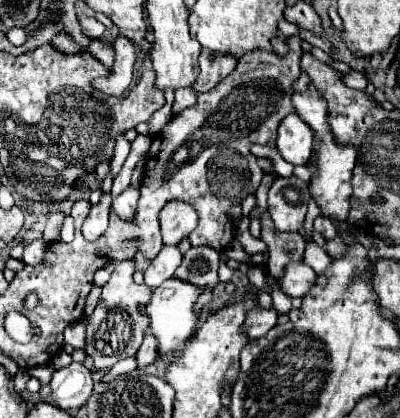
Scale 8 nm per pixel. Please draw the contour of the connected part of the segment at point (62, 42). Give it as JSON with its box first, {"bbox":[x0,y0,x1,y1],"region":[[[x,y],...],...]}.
{"bbox":[52,32,82,54],"region":[[[66,32],[64,34],[56,34],[52,38],[52,46],[56,50],[60,50],[60,52],[66,52],[66,54],[74,54],[74,52],[80,52],[82,50],[82,46],[78,46]]]}

